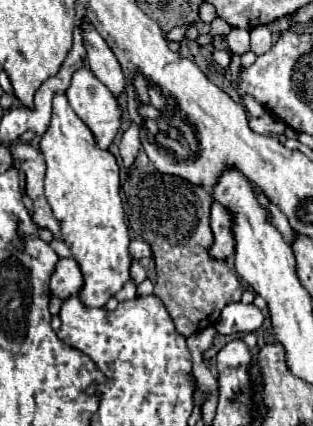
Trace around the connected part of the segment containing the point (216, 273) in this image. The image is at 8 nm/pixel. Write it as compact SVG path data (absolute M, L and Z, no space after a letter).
M140 149L134 165L130 169L126 169L126 179L124 179L124 195L128 201L128 221L134 233L138 233L144 241L150 243L152 247L152 255L154 255L154 263L156 263L156 285L154 285L154 295L158 295L162 299L162 303L166 305L176 331L182 333L184 337L204 329L204 327L212 327L218 317L222 307L226 307L228 303L236 303L240 301L244 287L240 283L240 279L236 281L236 273L228 269L228 265L224 261L216 261L206 253L206 247L212 243L212 231L210 231L210 207L212 207L212 197L208 193L208 189L188 183L182 177L174 177L174 175L164 175L160 173L148 159L148 155Z

